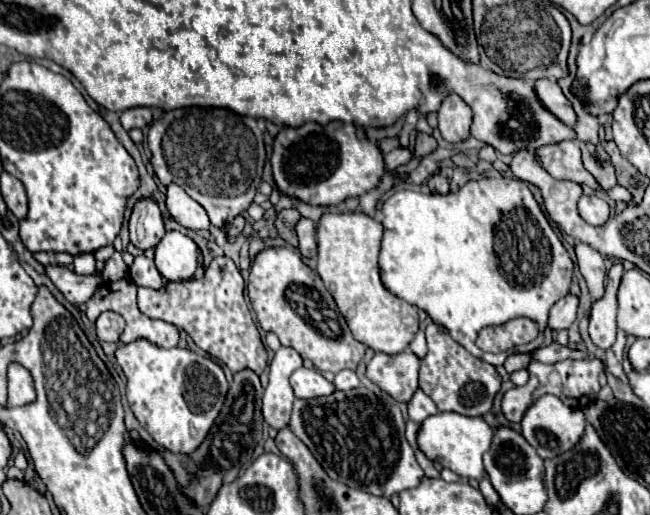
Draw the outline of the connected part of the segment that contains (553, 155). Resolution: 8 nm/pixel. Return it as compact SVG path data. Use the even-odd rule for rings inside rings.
M574 141L544 145L536 149L536 157L554 179L570 179L576 183L588 183L594 191L602 191L600 183L584 169L580 159L580 149Z

